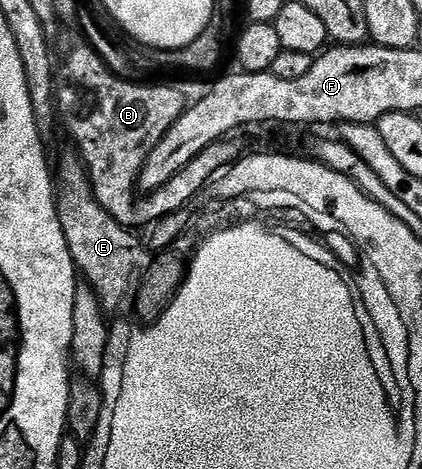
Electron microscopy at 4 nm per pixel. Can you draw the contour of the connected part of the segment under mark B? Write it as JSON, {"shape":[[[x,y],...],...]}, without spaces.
{"shape":[[[80,42],[80,45],[78,45],[77,48],[70,49],[69,52],[65,54],[64,61],[62,61],[61,64],[59,61],[58,71],[56,73],[56,111],[58,113],[58,120],[63,127],[64,124],[68,127],[68,132],[72,135],[73,142],[76,143],[76,145],[74,145],[75,151],[78,153],[80,159],[83,160],[85,168],[88,169],[88,181],[92,183],[92,193],[94,194],[94,198],[100,203],[103,210],[106,210],[106,214],[110,214],[110,217],[114,218],[114,220],[120,223],[122,227],[131,230],[141,230],[140,228],[146,227],[147,224],[151,224],[151,226],[155,225],[157,222],[163,220],[164,217],[172,216],[176,209],[193,203],[193,201],[195,201],[196,198],[199,197],[201,193],[221,175],[221,173],[231,168],[242,156],[242,151],[240,152],[240,144],[236,141],[236,138],[225,138],[220,140],[218,143],[210,145],[206,150],[202,150],[202,154],[198,154],[194,158],[194,162],[187,164],[181,172],[174,174],[174,178],[170,178],[170,182],[166,182],[166,186],[162,186],[158,190],[147,193],[143,198],[138,198],[136,183],[140,177],[142,166],[150,154],[150,150],[154,150],[154,146],[158,146],[158,142],[162,142],[162,134],[166,134],[166,130],[170,130],[170,126],[174,126],[174,122],[180,117],[186,107],[186,99],[184,100],[183,94],[180,93],[178,89],[167,88],[166,85],[160,84],[164,82],[156,82],[156,85],[144,83],[145,82],[126,80],[124,77],[111,72],[105,60],[102,59],[102,57],[92,49],[91,44],[87,42]]]}

